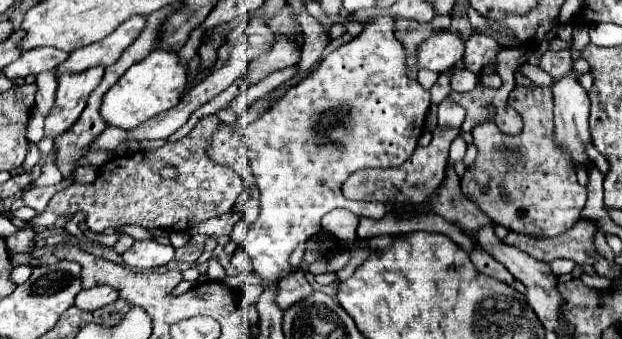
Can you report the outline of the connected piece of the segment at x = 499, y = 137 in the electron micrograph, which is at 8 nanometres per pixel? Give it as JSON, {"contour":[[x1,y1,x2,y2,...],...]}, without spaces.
{"contour":[[516,87,510,91,508,101,524,119,524,133,510,137,500,133,494,123,480,123,472,129,478,157,474,167,464,173,462,191,472,199,486,215,498,225,508,227,516,233,554,237,570,229,578,219,586,203,586,187,578,185,576,171,564,153,554,145,554,115,552,115,552,89,550,87]]}

